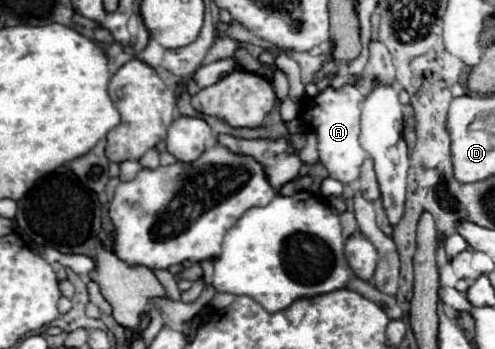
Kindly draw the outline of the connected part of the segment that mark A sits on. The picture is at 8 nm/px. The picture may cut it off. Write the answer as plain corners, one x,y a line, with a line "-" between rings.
343,85
341,89
327,87
301,109
301,119
307,125
307,131
313,131
317,135
321,165
329,171
329,177
341,181
343,185
353,183
359,177
359,167
365,159
365,151
359,145
359,115
363,99
365,95
355,85

